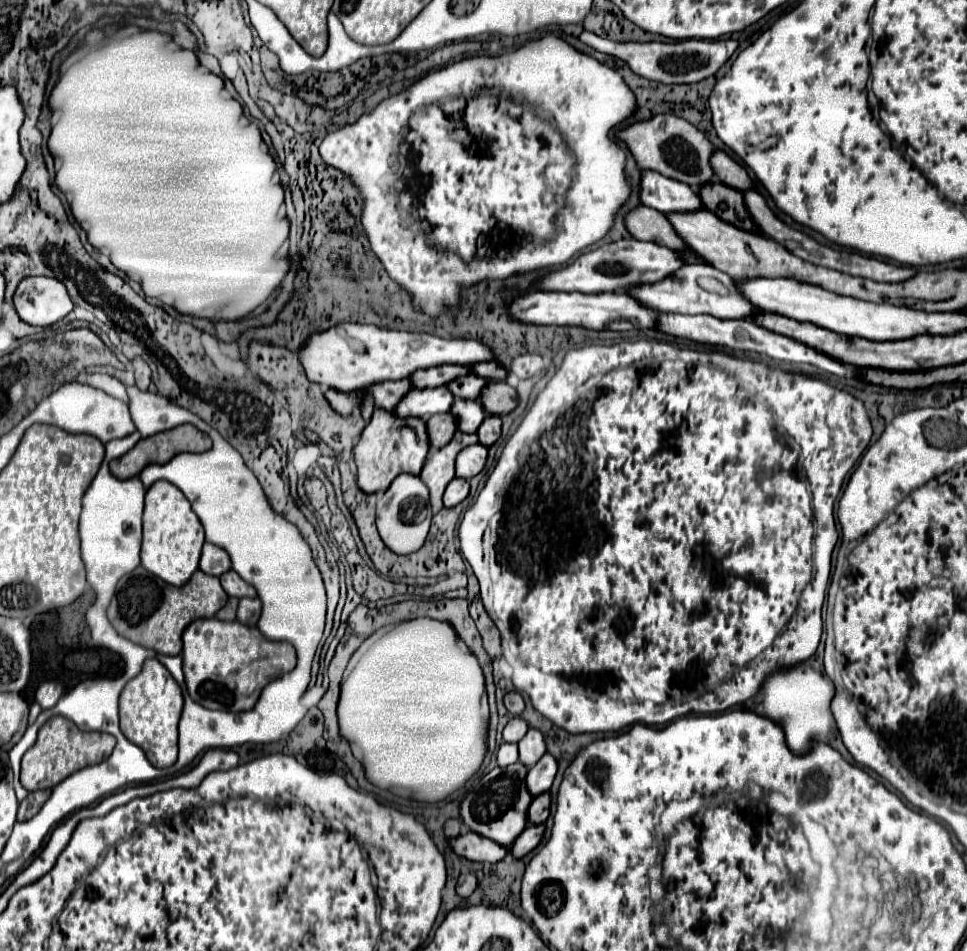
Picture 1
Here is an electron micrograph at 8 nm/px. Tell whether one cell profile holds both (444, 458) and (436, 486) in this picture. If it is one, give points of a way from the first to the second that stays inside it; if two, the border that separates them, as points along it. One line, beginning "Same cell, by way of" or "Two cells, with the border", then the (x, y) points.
Same cell, by way of (439, 472)

